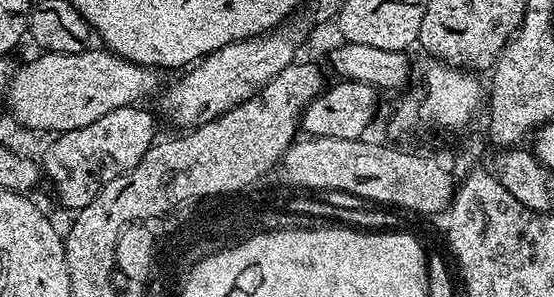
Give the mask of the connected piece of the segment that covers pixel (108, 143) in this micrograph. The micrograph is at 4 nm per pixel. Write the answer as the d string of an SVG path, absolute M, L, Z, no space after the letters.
M133 105L114 109L114 113L106 113L106 117L98 117L94 125L59 132L53 139L56 140L44 151L42 171L52 181L61 205L75 213L90 205L100 188L114 181L114 177L138 165L152 144L157 142L158 134L151 113L144 105Z

